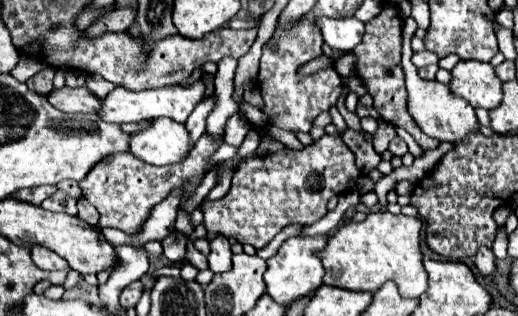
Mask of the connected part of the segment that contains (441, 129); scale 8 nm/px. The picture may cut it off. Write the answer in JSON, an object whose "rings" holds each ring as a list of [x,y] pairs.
{"rings":[[[408,17],[403,23],[403,45],[401,66],[406,76],[406,88],[408,88],[408,112],[420,126],[420,130],[436,140],[446,140],[446,142],[456,142],[468,136],[468,132],[478,130],[478,118],[474,114],[474,108],[468,104],[468,100],[454,96],[446,84],[440,84],[438,80],[424,80],[418,74],[418,68],[410,62],[413,50],[411,39],[415,34],[417,24],[412,17]]]}

